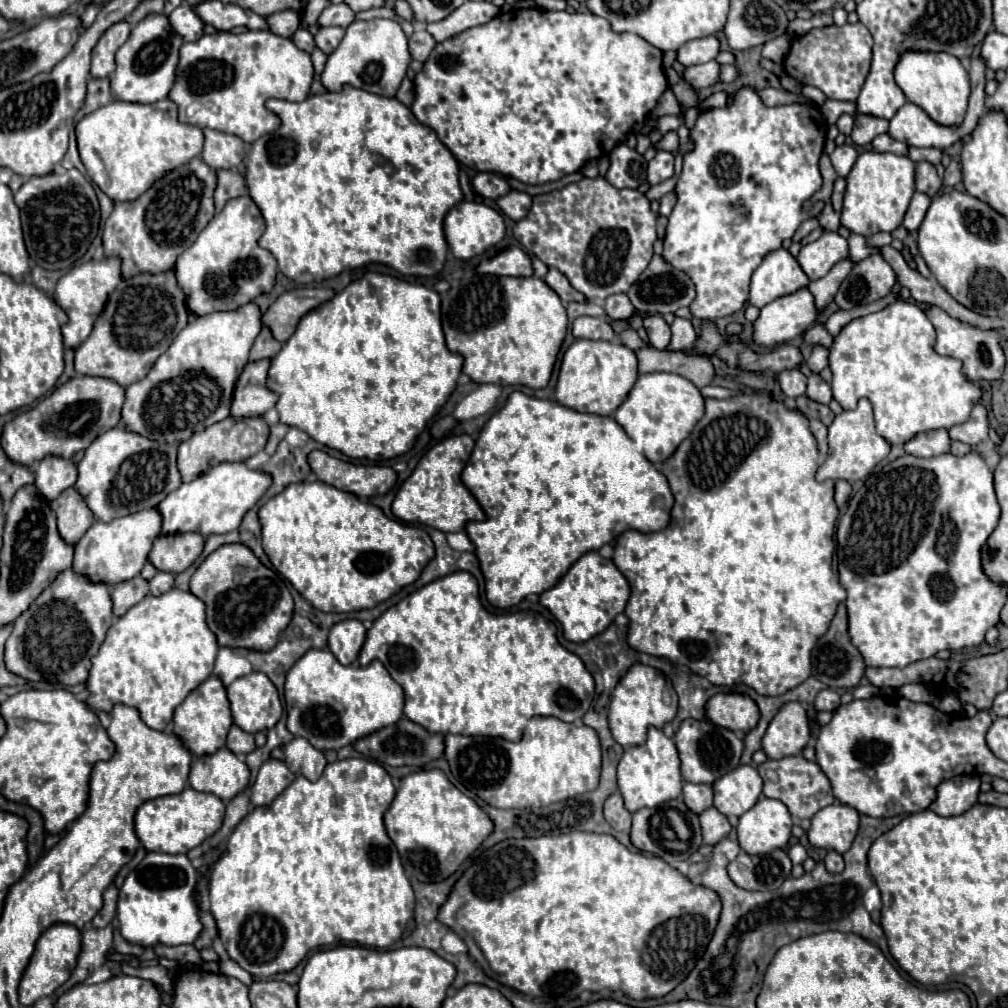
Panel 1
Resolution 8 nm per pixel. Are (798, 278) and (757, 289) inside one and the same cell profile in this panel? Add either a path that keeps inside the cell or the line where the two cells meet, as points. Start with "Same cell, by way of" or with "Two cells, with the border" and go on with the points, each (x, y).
Same cell, by way of (776, 282), (761, 296)

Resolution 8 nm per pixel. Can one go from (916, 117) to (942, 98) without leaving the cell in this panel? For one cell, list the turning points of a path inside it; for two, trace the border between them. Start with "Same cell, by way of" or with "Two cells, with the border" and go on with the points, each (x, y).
Two cells, with the border (907, 101), (920, 106), (938, 124), (948, 126), (960, 124), (966, 115), (971, 94), (968, 68)

